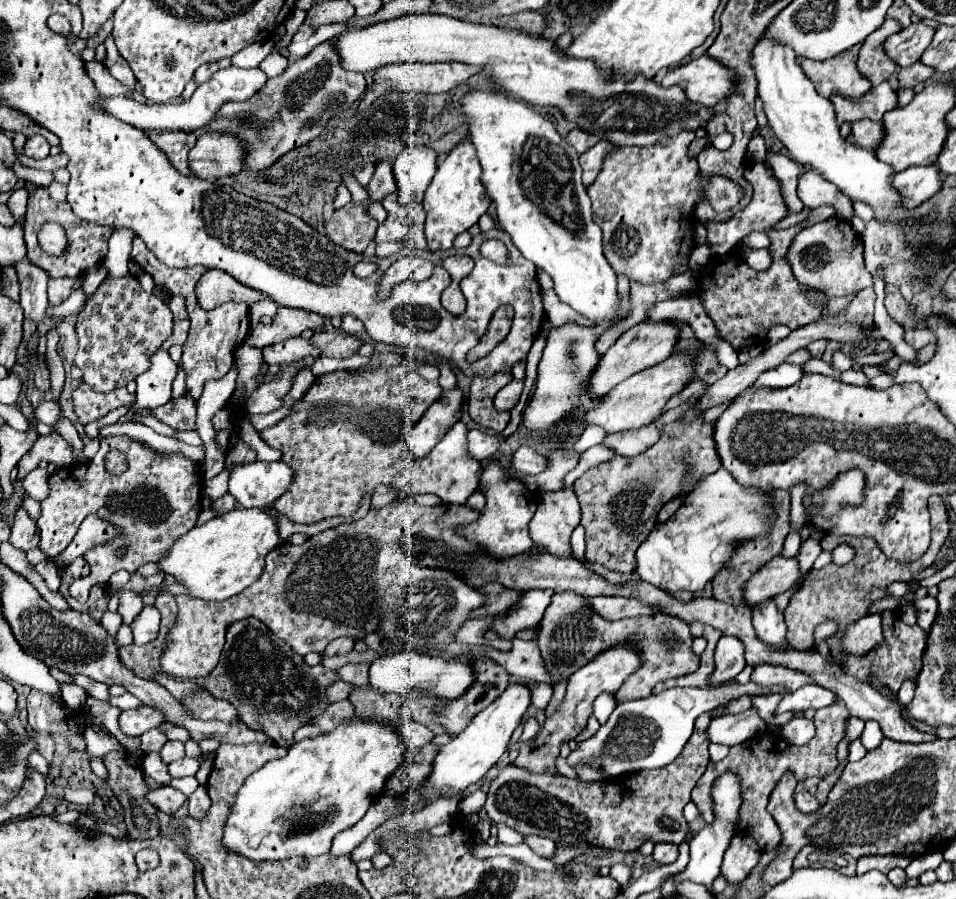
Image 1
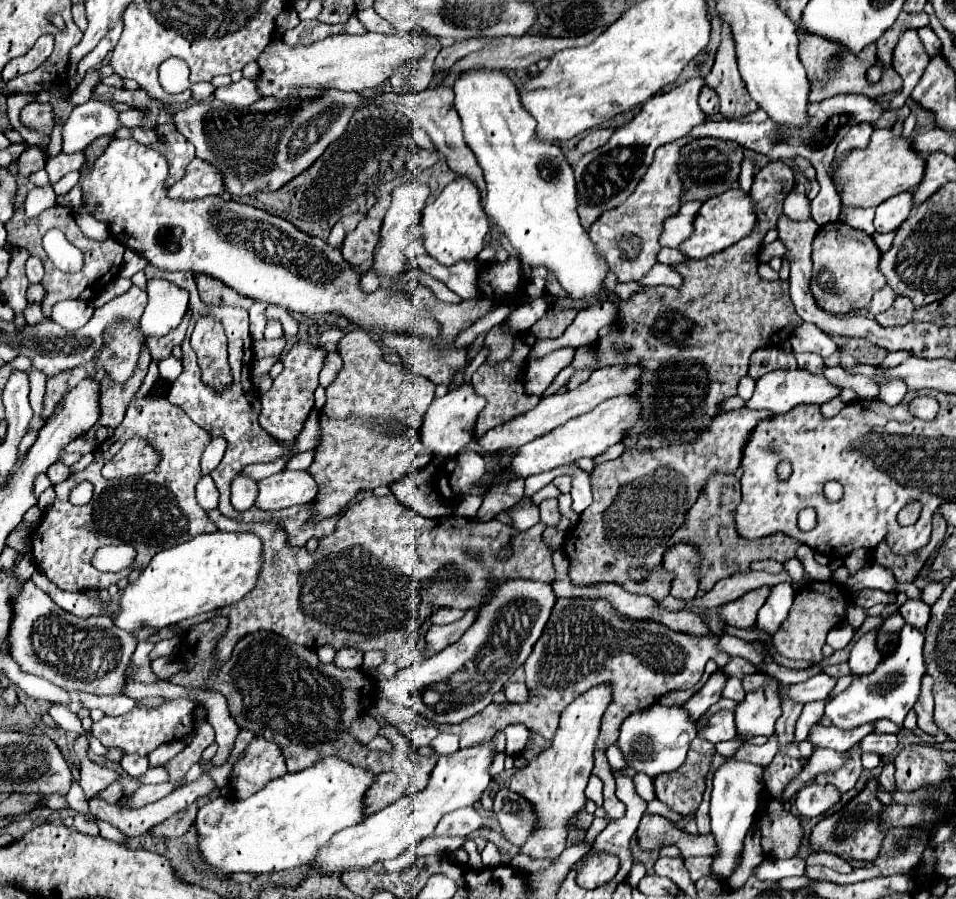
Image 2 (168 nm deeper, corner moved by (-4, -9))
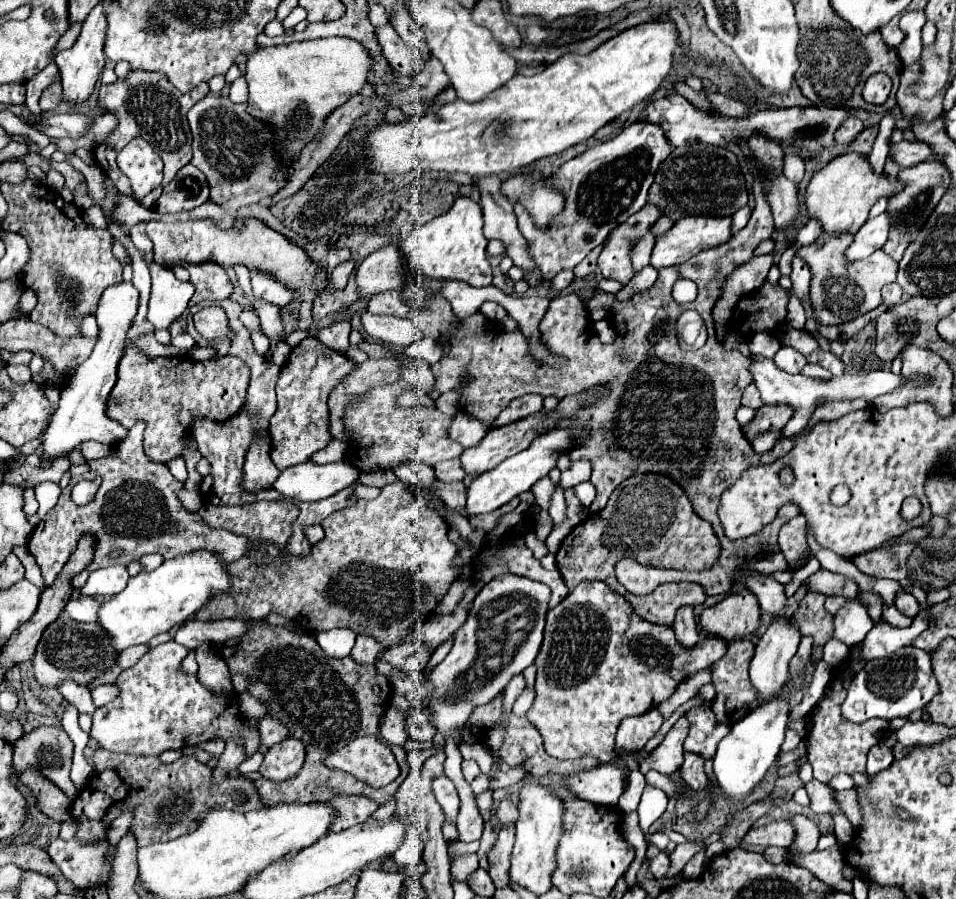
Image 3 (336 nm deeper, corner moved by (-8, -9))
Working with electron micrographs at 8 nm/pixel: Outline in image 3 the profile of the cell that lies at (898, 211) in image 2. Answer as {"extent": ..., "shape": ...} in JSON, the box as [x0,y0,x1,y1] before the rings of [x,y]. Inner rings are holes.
{"extent":[844,213,888,263],"shape":[[[882,213],[874,219],[868,219],[854,235],[854,241],[846,249],[844,257],[852,263],[872,255],[876,249],[882,249],[882,245],[886,243],[886,235],[888,235],[888,215]]]}

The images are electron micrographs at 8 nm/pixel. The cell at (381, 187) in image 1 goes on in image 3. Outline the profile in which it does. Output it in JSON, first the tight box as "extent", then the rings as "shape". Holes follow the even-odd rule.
{"extent":[328,261,354,291],"shape":[[[346,261],[346,263],[338,265],[338,267],[330,273],[330,285],[328,285],[328,289],[330,289],[330,291],[344,291],[344,287],[346,287],[348,277],[350,277],[352,271],[354,271],[354,261]]]}

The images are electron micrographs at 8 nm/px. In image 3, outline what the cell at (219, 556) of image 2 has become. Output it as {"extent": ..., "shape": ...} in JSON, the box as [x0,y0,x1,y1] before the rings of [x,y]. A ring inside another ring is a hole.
{"extent":[98,551,230,651],"shape":[[[194,551],[190,555],[166,559],[156,571],[130,577],[128,587],[104,601],[98,609],[98,625],[110,635],[114,651],[148,643],[154,635],[170,631],[174,625],[180,625],[190,615],[198,613],[206,605],[212,589],[228,589],[230,579],[222,565],[224,561],[220,555],[212,555],[210,551]]]}

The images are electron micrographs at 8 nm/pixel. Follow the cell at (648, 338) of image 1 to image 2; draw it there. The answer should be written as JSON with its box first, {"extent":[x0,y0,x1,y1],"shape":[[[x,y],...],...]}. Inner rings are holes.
{"extent":[480,365,644,453],"shape":[[[610,365],[610,367],[600,367],[580,387],[576,387],[572,391],[566,391],[566,393],[554,393],[554,395],[542,397],[540,403],[534,409],[526,411],[524,415],[520,415],[520,417],[516,417],[516,419],[512,419],[508,423],[502,423],[500,427],[490,429],[486,435],[480,437],[480,445],[482,445],[484,453],[500,453],[500,451],[508,451],[508,449],[518,449],[524,443],[528,443],[528,441],[532,441],[532,439],[552,431],[554,427],[566,423],[568,419],[592,411],[594,407],[598,407],[602,401],[606,401],[610,397],[630,395],[632,391],[636,391],[640,387],[642,371],[644,371],[642,365]]]}

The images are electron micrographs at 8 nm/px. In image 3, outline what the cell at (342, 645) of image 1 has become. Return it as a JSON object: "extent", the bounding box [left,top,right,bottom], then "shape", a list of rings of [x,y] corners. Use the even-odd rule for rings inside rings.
{"extent":[350,633,384,663],"shape":[[[362,633],[362,635],[358,635],[350,657],[356,663],[374,663],[382,651],[384,651],[384,647],[372,635],[364,635]]]}

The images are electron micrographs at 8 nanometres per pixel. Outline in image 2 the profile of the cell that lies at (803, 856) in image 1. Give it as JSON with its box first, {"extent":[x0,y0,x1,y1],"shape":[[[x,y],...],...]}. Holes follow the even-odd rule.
{"extent":[806,852,854,874],"shape":[[[828,852],[811,853],[806,859],[806,866],[813,865],[824,865],[844,874],[850,873],[854,869],[846,860]]]}

